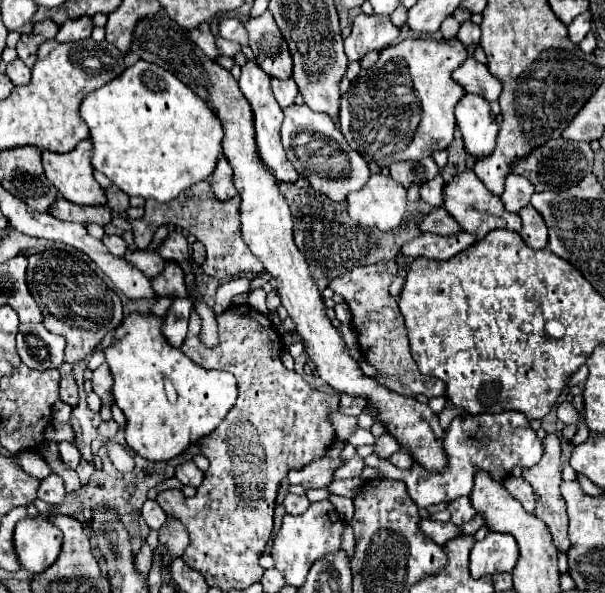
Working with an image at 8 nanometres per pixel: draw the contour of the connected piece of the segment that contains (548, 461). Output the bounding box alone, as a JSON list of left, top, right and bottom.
[524,434,570,554]

